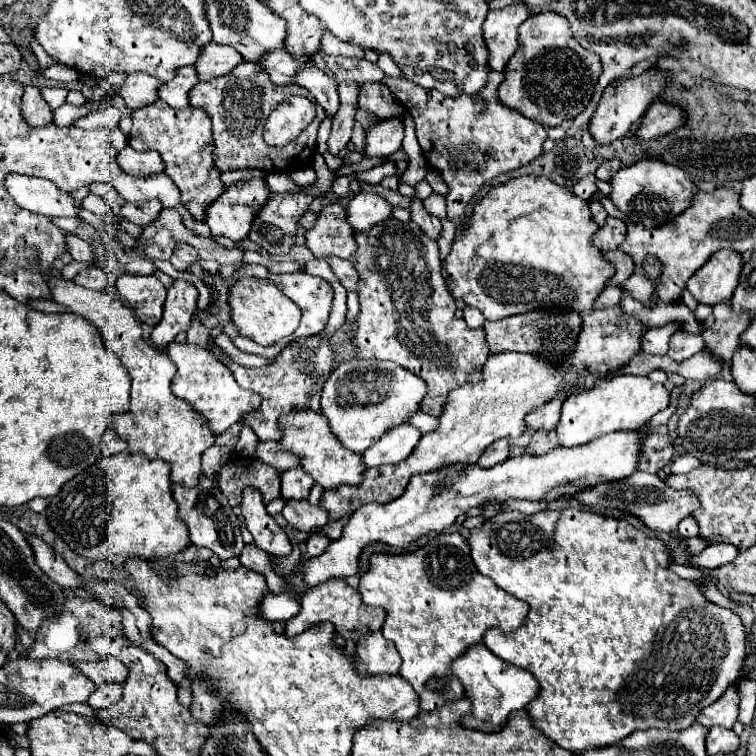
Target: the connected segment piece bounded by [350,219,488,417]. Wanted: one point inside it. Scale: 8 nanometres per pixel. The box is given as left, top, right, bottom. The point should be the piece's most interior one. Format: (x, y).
(420, 332)

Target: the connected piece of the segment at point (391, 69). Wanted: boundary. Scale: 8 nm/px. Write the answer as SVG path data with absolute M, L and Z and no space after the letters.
M380 53L380 59L378 59L378 67L388 75L388 77L402 77L402 71L394 65L392 59L388 59L388 55Z

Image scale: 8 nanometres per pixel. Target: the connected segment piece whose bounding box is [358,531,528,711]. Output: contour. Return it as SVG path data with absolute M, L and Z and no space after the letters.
M456 531L438 535L436 547L426 545L420 551L402 555L372 555L370 571L360 577L358 589L366 605L384 607L386 619L380 631L396 645L402 657L398 675L420 695L424 711L434 711L464 699L464 687L460 679L452 675L450 663L470 647L480 645L488 629L496 627L510 633L518 629L528 615L526 601L508 595L476 571L468 543Z

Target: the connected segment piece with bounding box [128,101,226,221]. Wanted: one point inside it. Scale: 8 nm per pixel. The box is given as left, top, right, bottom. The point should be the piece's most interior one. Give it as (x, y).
(183, 137)

